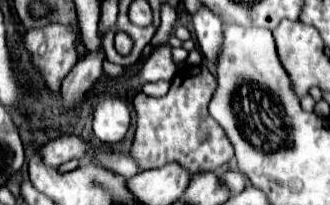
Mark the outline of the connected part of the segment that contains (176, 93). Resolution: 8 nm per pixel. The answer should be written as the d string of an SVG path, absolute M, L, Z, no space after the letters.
M199 64L199 66L183 66L175 74L175 78L171 80L169 92L161 98L147 96L143 92L133 96L133 108L135 108L135 114L137 114L137 122L135 122L135 138L133 138L133 144L131 144L131 156L137 162L139 170L161 168L165 164L175 162L175 164L183 166L189 172L189 176L193 178L195 174L217 172L217 168L221 168L223 164L229 164L233 160L233 146L231 146L229 138L225 136L225 130L207 112L207 106L213 98L215 88L217 88L215 76L207 70L205 64Z

